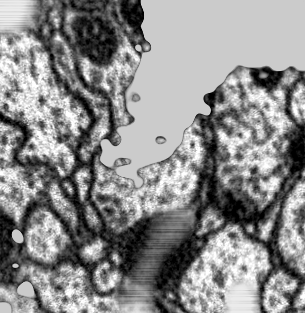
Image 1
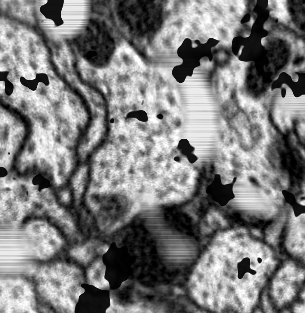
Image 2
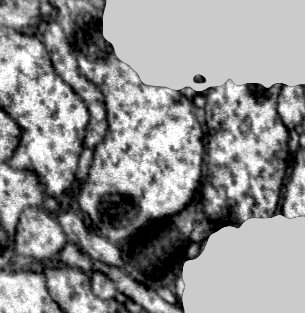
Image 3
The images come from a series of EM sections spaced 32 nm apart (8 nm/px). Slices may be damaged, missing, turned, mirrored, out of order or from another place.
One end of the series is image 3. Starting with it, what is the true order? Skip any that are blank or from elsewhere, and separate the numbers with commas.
3, 2, 1

